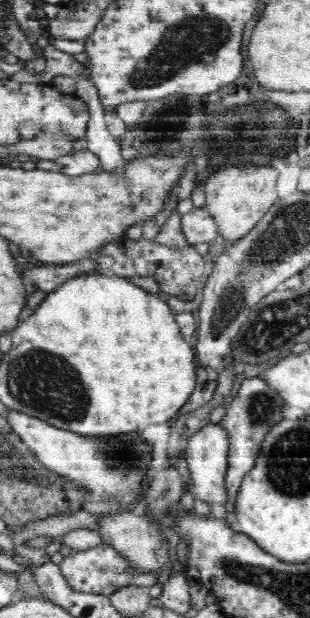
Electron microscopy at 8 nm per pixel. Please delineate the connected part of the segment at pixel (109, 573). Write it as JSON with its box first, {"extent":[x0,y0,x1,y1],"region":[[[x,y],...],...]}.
{"extent":[59,544,157,597],"region":[[[105,544],[93,546],[87,551],[73,550],[69,557],[63,559],[59,568],[74,591],[83,591],[84,593],[107,597],[126,586],[149,588],[157,583],[157,580],[155,580],[155,577],[157,577],[156,573],[142,573],[141,571],[138,573],[138,571],[134,571],[123,555],[120,555],[111,546]]]}

